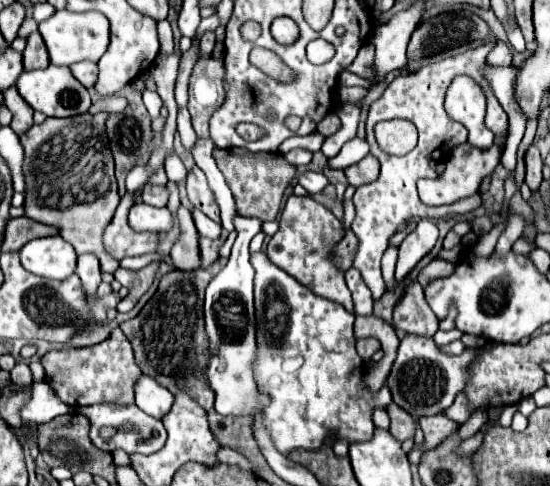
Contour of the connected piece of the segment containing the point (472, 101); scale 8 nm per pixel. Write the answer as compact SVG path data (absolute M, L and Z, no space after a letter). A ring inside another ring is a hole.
M459 75L451 81L445 95L445 111L451 119L465 125L468 131L467 141L479 149L487 149L493 143L493 133L485 127L485 93L481 85L467 77Z

